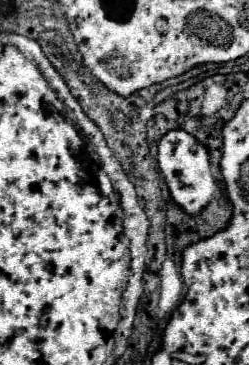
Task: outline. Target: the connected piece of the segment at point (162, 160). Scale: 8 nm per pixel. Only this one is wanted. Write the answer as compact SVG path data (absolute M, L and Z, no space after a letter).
M172 129L168 131L158 142L158 170L162 171L164 181L170 189L172 199L182 205L188 213L198 213L202 207L206 207L214 195L216 183L210 173L208 163L208 149L188 131L184 129Z

